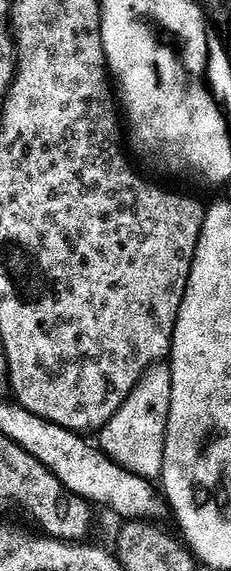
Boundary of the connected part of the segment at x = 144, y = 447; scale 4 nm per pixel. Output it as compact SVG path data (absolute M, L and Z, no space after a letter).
M164 362L151 366L128 395L128 400L115 412L114 418L98 434L101 451L126 471L153 482L159 481L164 472L171 389L171 367Z

